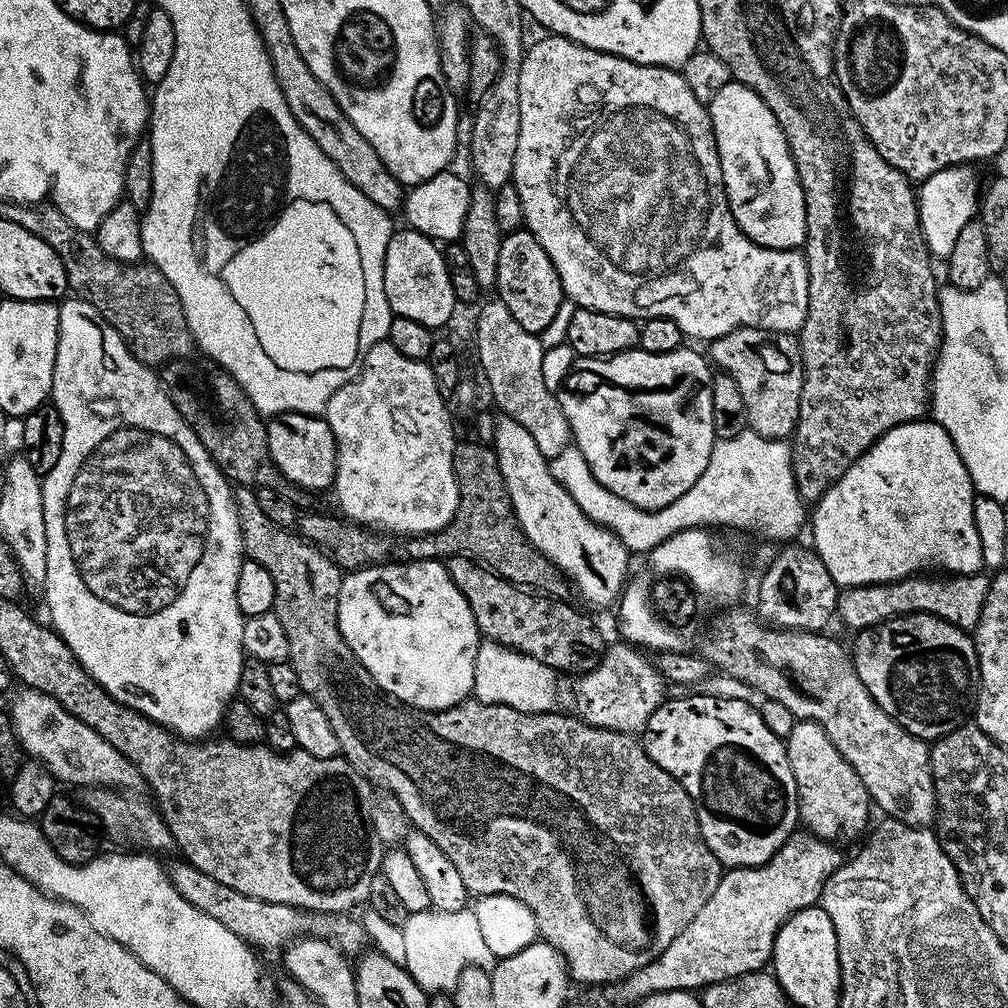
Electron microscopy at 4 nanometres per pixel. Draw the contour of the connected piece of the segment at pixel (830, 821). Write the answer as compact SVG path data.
M796 720L793 725L786 735L786 747L790 770L796 783L796 795L800 797L800 820L803 827L819 840L829 842L852 840L860 835L863 837L869 827L870 797L866 786L862 786L858 774L854 774L850 762L838 754L838 746L830 742L822 726L813 720Z

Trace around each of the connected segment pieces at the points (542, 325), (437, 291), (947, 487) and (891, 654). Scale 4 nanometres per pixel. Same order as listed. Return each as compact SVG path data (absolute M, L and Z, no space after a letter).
M517 234L500 241L500 249L494 258L494 266L490 273L490 288L496 291L495 299L506 310L510 310L510 318L518 325L522 334L538 338L550 326L556 311L562 303L556 279L538 246L527 234Z
M411 228L403 229L393 231L389 245L386 246L386 298L389 299L393 315L415 319L417 322L421 322L434 330L438 330L440 326L449 322L454 314L455 308L458 308L456 291L453 289L453 283L450 282L445 253L438 250L439 245L433 239L429 238L429 236Z
M927 418L916 419L900 420L899 423L892 424L891 427L873 437L870 443L867 443L854 458L848 460L835 473L832 480L825 481L821 485L822 492L816 498L814 496L811 499L806 536L812 547L815 548L816 553L822 558L822 562L826 562L830 574L837 582L868 582L873 578L888 578L893 574L903 573L900 572L903 568L908 568L911 564L920 564L923 560L930 559L931 556L936 560L941 560L944 563L941 565L945 569L957 572L980 574L980 571L986 567L984 551L982 550L982 537L978 535L978 526L974 523L974 498L976 497L977 490L972 484L970 474L964 465L964 457L961 456L954 438L950 438L950 434L937 420Z
M911 612L908 616L895 616L893 620L883 620L881 624L875 624L873 628L857 631L855 636L856 641L850 644L850 655L858 678L862 678L862 686L866 686L866 690L872 695L873 702L882 710L886 710L886 714L890 714L890 718L894 718L898 722L898 726L902 726L919 740L935 742L941 736L950 734L956 728L961 727L967 721L964 720L967 716L969 719L970 709L973 707L974 697L978 691L978 661L976 658L976 641L965 629L925 612Z

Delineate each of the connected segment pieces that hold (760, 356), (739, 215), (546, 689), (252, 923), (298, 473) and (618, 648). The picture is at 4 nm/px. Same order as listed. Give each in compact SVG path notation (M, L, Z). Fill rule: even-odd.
M729 330L720 336L705 336L702 356L713 373L730 378L738 386L738 394L742 394L742 403L746 405L746 418L753 429L765 434L788 434L801 427L808 365L799 351L791 352L779 340L781 337L775 331L757 332L760 332L757 336L743 336L740 330Z
M727 78L721 79L705 110L722 177L720 199L739 233L755 241L759 228L764 228L768 236L777 232L775 243L780 246L787 245L787 240L795 236L797 239L804 230L800 187L788 148L770 110L746 86Z
M481 643L474 670L475 699L484 704L505 704L519 712L550 712L556 704L557 673L542 662L500 644Z
M179 862L180 864L167 865L166 871L170 882L190 902L190 906L198 906L202 914L210 914L214 922L222 922L230 934L242 938L245 944L253 949L280 948L291 945L297 938L303 937L312 928L313 917L309 913L291 908L285 904L262 902L258 898L250 898L246 894L238 894L238 890L230 890L230 886L222 886L222 882L214 882L210 874L202 874L193 864Z
M281 412L267 421L268 449L285 481L318 494L322 486L339 481L342 476L342 452L336 431L327 418L307 416L304 412Z
M622 640L605 647L604 655L596 664L594 670L583 673L579 677L576 692L581 699L579 717L587 724L596 728L614 729L616 732L625 732L628 735L641 733L649 722L650 714L664 703L668 690L667 683L661 673L657 670L655 663L645 656L639 649Z

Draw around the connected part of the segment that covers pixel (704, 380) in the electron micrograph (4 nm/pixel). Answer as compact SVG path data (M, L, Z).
M634 347L625 352L619 352L613 356L576 356L572 361L572 369L568 372L567 378L556 392L558 402L562 406L562 414L566 418L571 435L576 436L574 441L578 449L580 459L584 467L588 469L593 483L609 496L647 514L649 517L659 517L661 514L673 508L683 496L693 491L692 483L701 479L706 458L713 446L712 419L710 418L710 386L712 385L713 373L709 365L699 355L696 356L691 350L675 352L674 354L650 354L645 348Z

